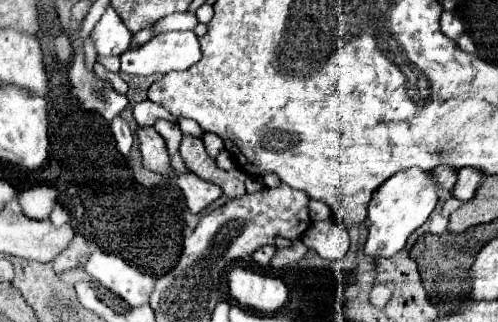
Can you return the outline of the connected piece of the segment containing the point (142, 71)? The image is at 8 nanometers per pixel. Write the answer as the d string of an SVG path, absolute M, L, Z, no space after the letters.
M194 31L162 33L140 49L122 53L122 73L126 75L154 75L184 71L200 61L200 45Z

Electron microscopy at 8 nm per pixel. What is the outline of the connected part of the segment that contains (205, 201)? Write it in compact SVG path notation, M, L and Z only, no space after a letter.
M192 173L178 175L178 187L182 189L182 193L186 197L186 205L192 213L204 211L212 201L216 201L222 195L220 187L216 187L214 183L208 183L204 179L200 181Z

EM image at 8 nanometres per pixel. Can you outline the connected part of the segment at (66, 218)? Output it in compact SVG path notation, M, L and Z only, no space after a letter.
M56 205L56 207L54 207L54 211L50 213L50 221L52 221L52 225L54 225L54 227L62 227L62 225L66 225L66 223L70 223L70 221L72 221L72 215L70 215L68 207Z

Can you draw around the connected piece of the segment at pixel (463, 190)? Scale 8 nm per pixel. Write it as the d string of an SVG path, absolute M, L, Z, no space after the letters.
M464 167L464 169L458 169L458 177L456 177L456 183L454 187L450 189L452 197L460 199L460 201L468 201L474 197L474 191L478 189L478 185L482 183L482 173L476 171L476 169L470 169L470 167Z

